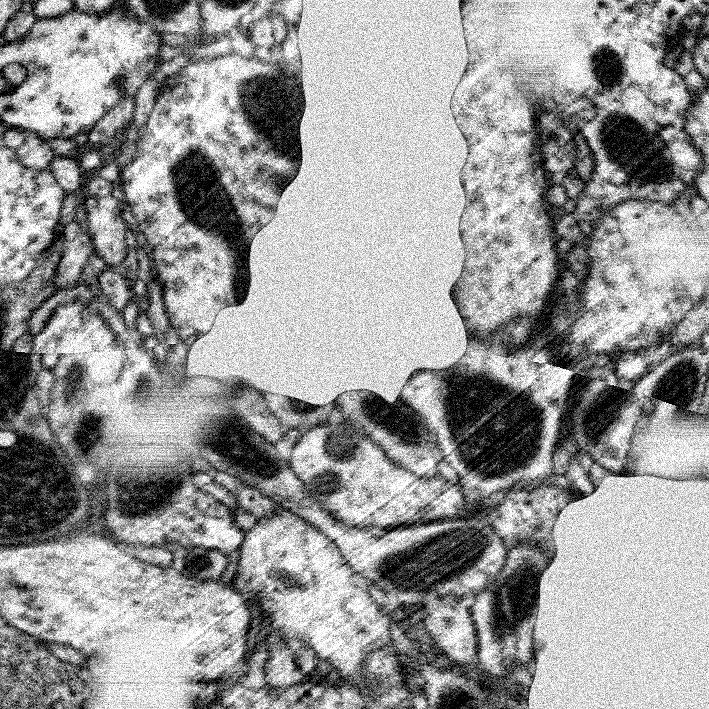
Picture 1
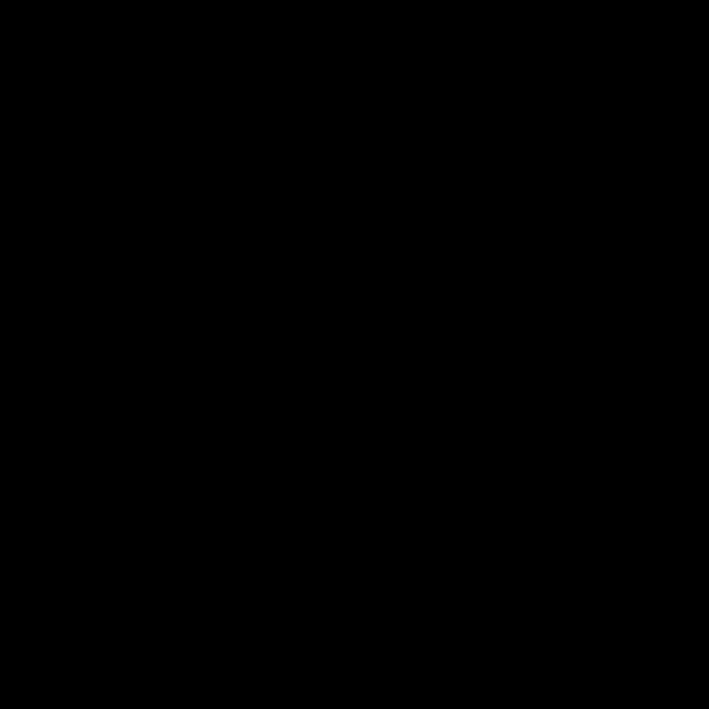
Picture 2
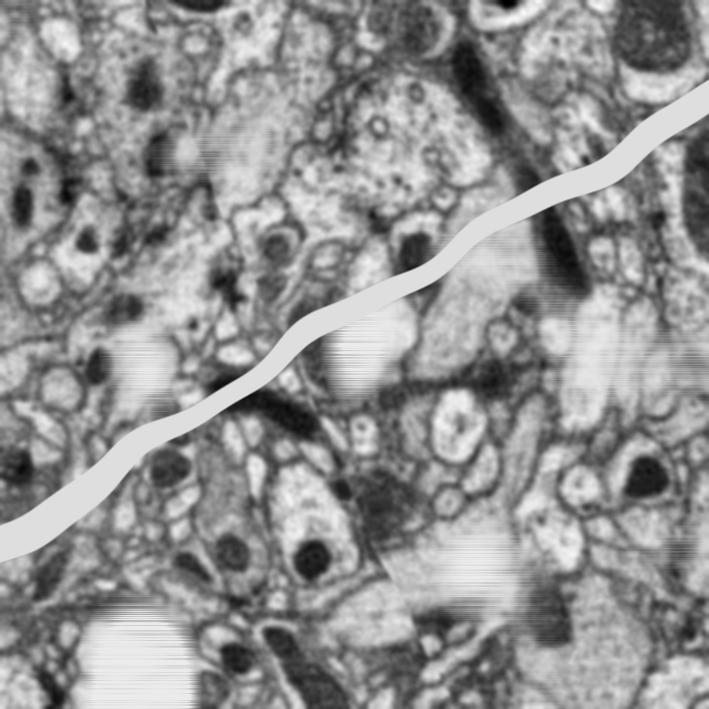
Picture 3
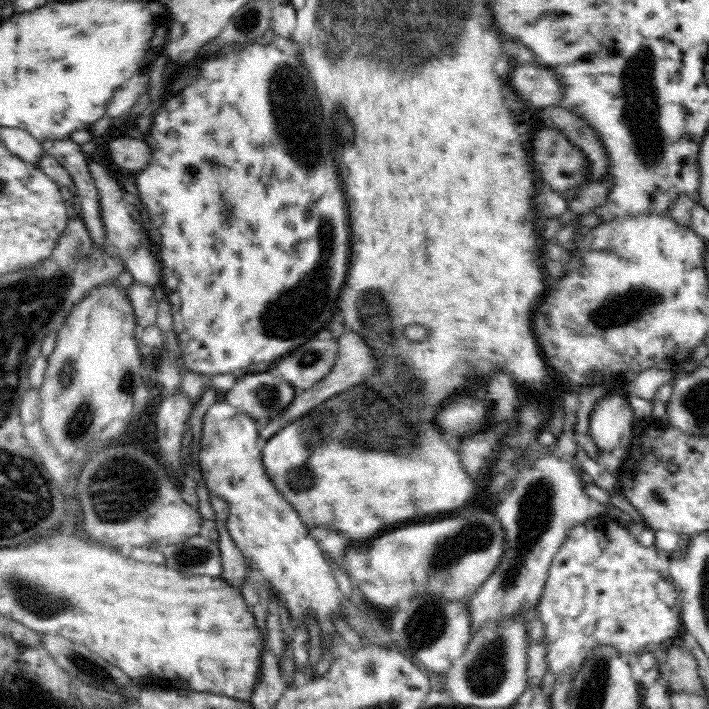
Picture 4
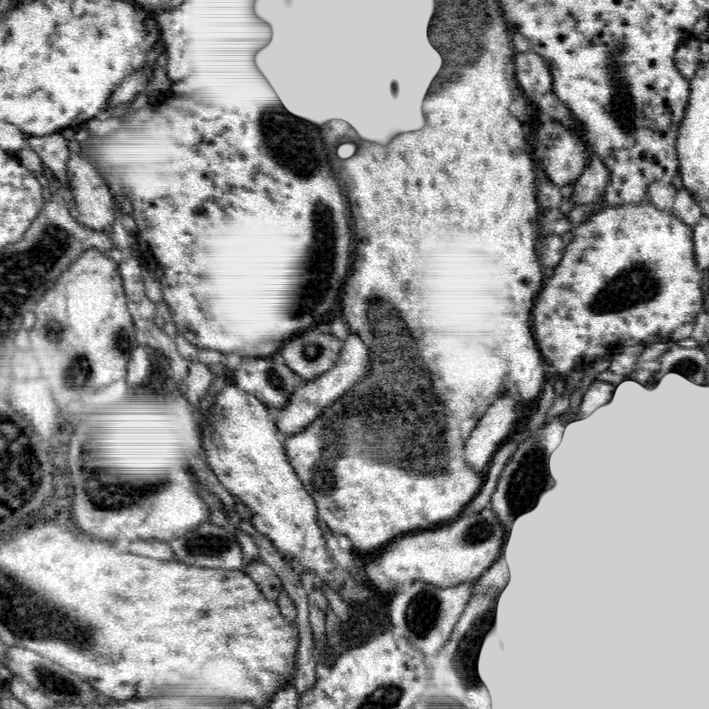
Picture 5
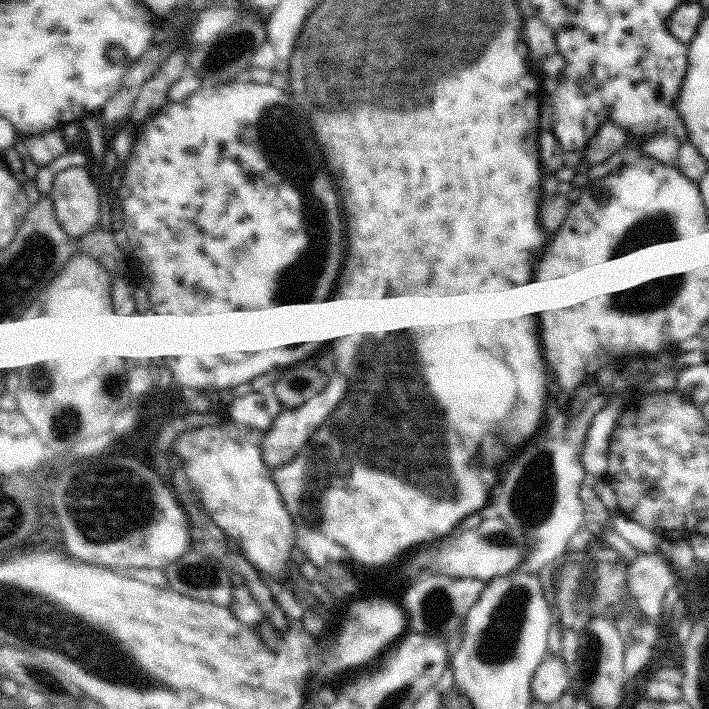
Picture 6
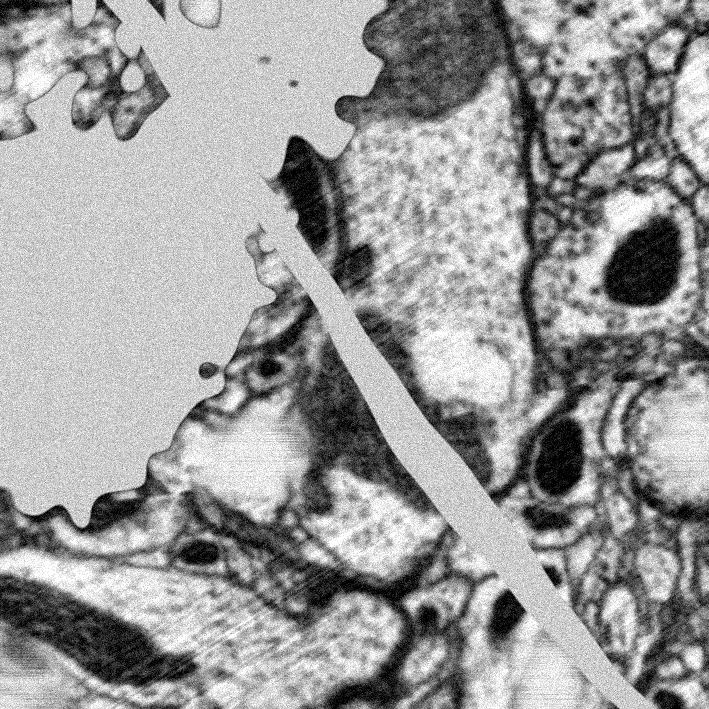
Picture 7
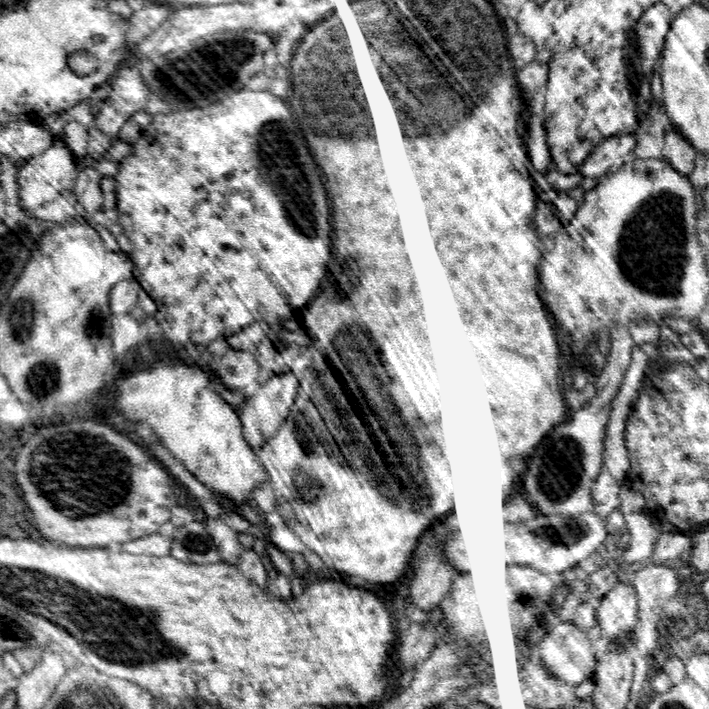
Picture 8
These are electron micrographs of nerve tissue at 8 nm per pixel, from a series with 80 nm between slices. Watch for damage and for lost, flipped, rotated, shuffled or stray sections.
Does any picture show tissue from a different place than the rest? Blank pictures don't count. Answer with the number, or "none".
3

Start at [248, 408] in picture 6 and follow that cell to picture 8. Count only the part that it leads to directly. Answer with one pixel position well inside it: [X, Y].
[239, 369]

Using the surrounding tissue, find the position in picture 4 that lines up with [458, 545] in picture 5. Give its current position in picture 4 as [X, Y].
[462, 548]

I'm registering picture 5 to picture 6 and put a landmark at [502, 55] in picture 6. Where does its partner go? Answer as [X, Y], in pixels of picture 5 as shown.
[489, 85]

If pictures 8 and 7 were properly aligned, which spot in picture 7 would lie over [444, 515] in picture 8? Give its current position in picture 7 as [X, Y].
[506, 491]

